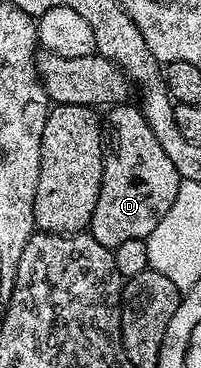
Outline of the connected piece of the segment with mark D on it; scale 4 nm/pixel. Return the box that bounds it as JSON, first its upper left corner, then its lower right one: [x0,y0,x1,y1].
[87,105,182,248]

